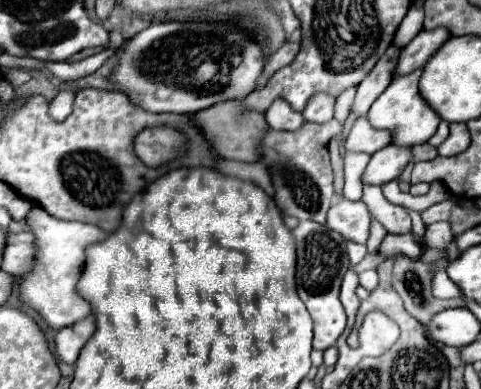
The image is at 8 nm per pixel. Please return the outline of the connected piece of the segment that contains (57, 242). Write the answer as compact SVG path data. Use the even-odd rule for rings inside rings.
M33 208L27 220L37 238L37 260L33 272L23 276L21 300L35 308L53 330L61 330L91 314L89 302L77 294L77 282L85 266L85 248L95 242L103 242L109 234L93 224L57 220L41 208Z

